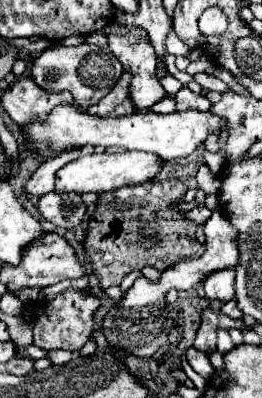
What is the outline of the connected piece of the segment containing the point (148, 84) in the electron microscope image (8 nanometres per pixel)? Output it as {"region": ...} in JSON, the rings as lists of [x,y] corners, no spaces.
{"region":[[[112,22],[106,30],[110,30],[110,36],[108,36],[110,52],[120,60],[124,72],[128,72],[132,76],[130,78],[130,100],[132,100],[134,108],[144,110],[144,108],[150,108],[152,104],[160,102],[166,96],[166,90],[162,88],[162,84],[156,78],[156,52],[148,44],[148,34],[144,34],[144,30],[124,28],[116,22]]]}

